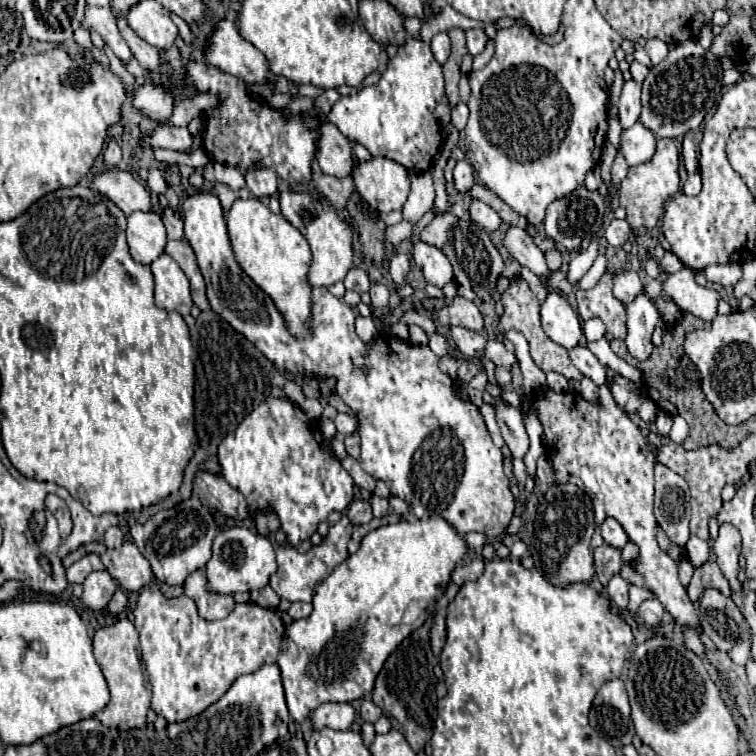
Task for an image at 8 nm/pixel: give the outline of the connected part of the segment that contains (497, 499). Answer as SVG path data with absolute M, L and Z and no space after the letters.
M199 192L189 196L183 206L185 236L197 256L199 270L209 284L209 290L219 298L219 316L227 320L237 332L255 344L271 362L293 376L317 376L335 378L335 390L341 400L359 418L361 456L359 464L373 478L383 480L393 496L403 498L417 518L441 516L461 536L467 532L481 532L487 538L495 538L507 528L513 518L515 500L509 488L509 478L503 472L503 454L493 446L489 430L483 422L479 408L471 400L463 400L449 374L439 370L439 358L429 346L413 346L393 336L393 348L387 338L379 336L373 342L363 342L355 332L355 312L343 300L335 298L327 288L313 288L311 292L311 316L307 320L309 338L291 336L283 314L275 308L275 302L239 268L221 210L221 202L213 192Z

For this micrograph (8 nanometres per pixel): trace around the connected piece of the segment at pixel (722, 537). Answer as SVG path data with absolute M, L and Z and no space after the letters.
M723 524L719 528L719 538L713 542L715 562L719 564L723 576L729 580L731 592L739 594L743 584L739 582L739 554L741 554L741 536L733 524Z

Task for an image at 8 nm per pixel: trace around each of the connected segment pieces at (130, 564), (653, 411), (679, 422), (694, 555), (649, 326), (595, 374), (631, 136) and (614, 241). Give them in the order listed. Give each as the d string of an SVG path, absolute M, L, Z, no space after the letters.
M123 542L123 546L107 550L101 556L107 572L121 584L127 592L139 592L143 586L151 584L155 580L151 572L151 564L147 558L139 552L139 548L133 542Z
M646 398L639 410L637 410L637 414L641 416L641 420L645 420L645 422L655 422L655 418L657 418L657 412L659 412L657 405L651 399Z
M675 416L673 418L673 428L671 428L669 438L675 444L683 444L683 440L687 438L687 422L685 422L685 418L681 418L681 416Z
M691 534L689 540L687 540L687 544L685 544L685 556L687 556L687 560L693 564L693 568L703 566L703 564L709 560L709 556L711 556L709 542L697 538L695 534Z
M645 294L637 296L631 304L627 304L625 344L633 358L647 360L651 356L651 350L653 350L651 334L659 322L661 322L661 314Z
M575 346L575 348L567 350L567 352L569 352L571 362L575 364L575 368L577 368L583 376L591 378L597 386L601 386L601 384L607 382L605 366L593 356L593 352L591 352L589 348L585 348L585 346Z
M635 122L631 128L625 128L621 132L619 152L629 166L637 166L651 160L651 156L655 154L655 144L655 134L647 130L641 122Z
M613 218L611 224L605 228L605 238L611 246L623 246L631 236L631 228L625 220L617 220Z

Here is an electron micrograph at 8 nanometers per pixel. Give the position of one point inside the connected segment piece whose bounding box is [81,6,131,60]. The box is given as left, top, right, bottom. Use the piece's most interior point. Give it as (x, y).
(101, 20)

